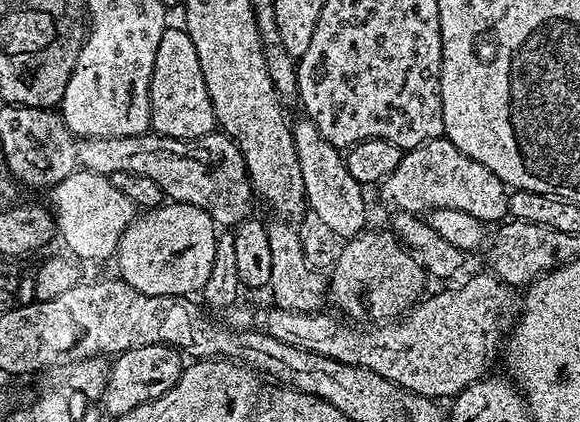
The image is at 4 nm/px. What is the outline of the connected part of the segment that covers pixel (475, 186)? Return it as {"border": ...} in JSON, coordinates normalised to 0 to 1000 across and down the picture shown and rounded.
{"border":[[[767,322],[698,355],[690,396],[657,431],[657,448],[660,472],[674,476],[681,498],[719,509],[733,509],[743,495],[778,495],[807,500],[807,509],[821,509],[821,519],[840,528],[859,528],[876,505],[874,441],[860,419],[848,415],[834,386],[821,386],[821,377],[800,367],[800,358],[769,332]]]}

